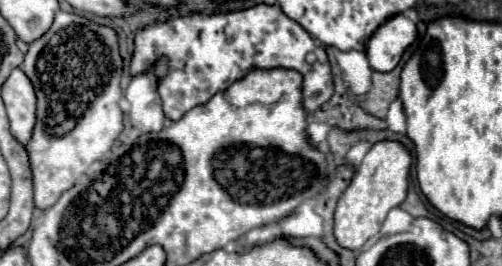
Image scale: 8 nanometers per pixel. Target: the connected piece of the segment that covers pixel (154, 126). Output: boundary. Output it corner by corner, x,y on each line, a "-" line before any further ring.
160,59
152,73
132,77
132,83
126,89
126,99
132,103
130,123
142,133
160,131
164,127
166,117
162,113
162,101
156,89
156,79
164,73
164,67
166,61

